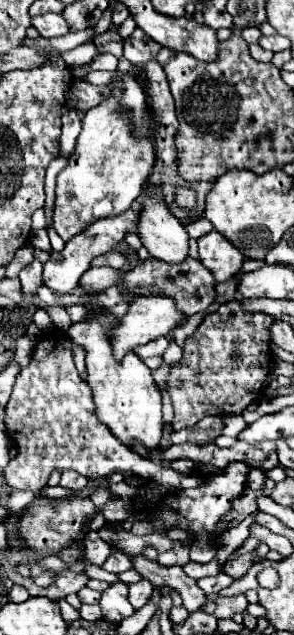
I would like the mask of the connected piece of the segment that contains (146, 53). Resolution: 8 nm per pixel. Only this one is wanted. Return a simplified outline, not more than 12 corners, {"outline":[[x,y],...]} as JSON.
{"outline":[[136,28],[124,42],[124,58],[142,66],[156,58],[160,44]]}

